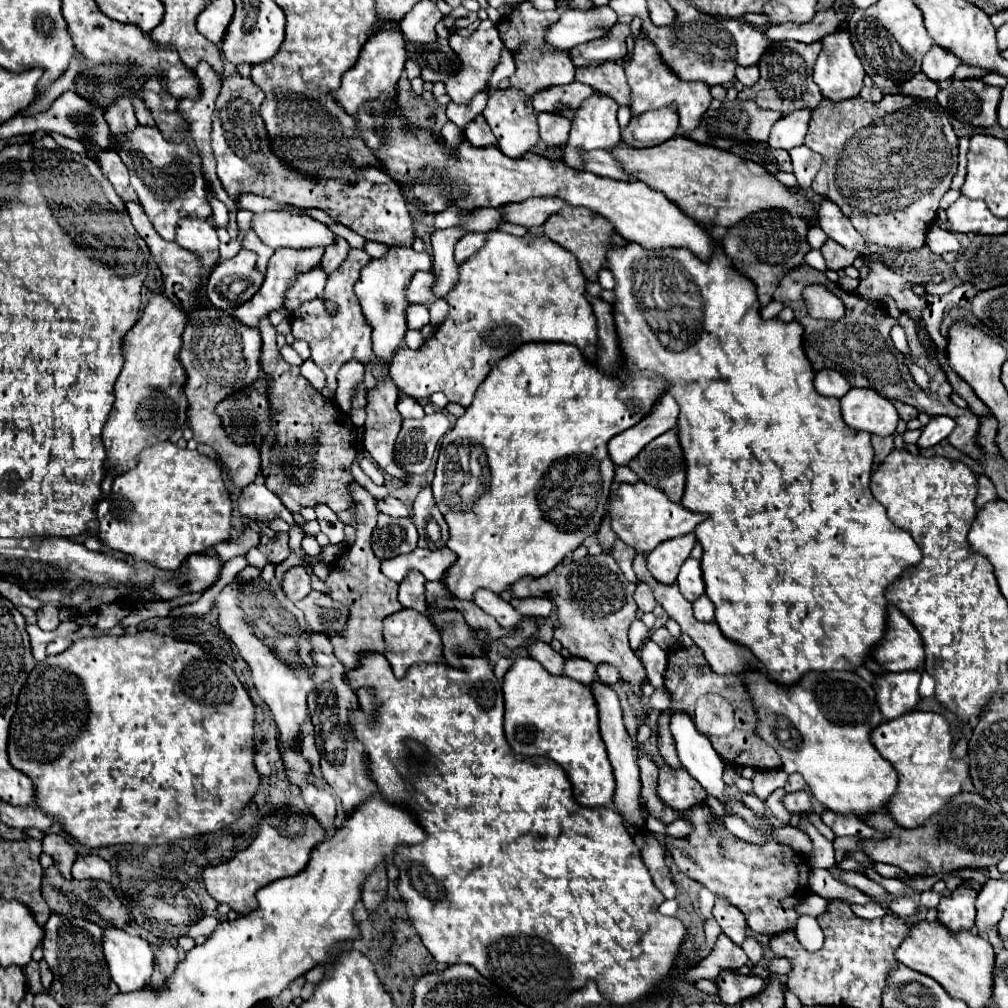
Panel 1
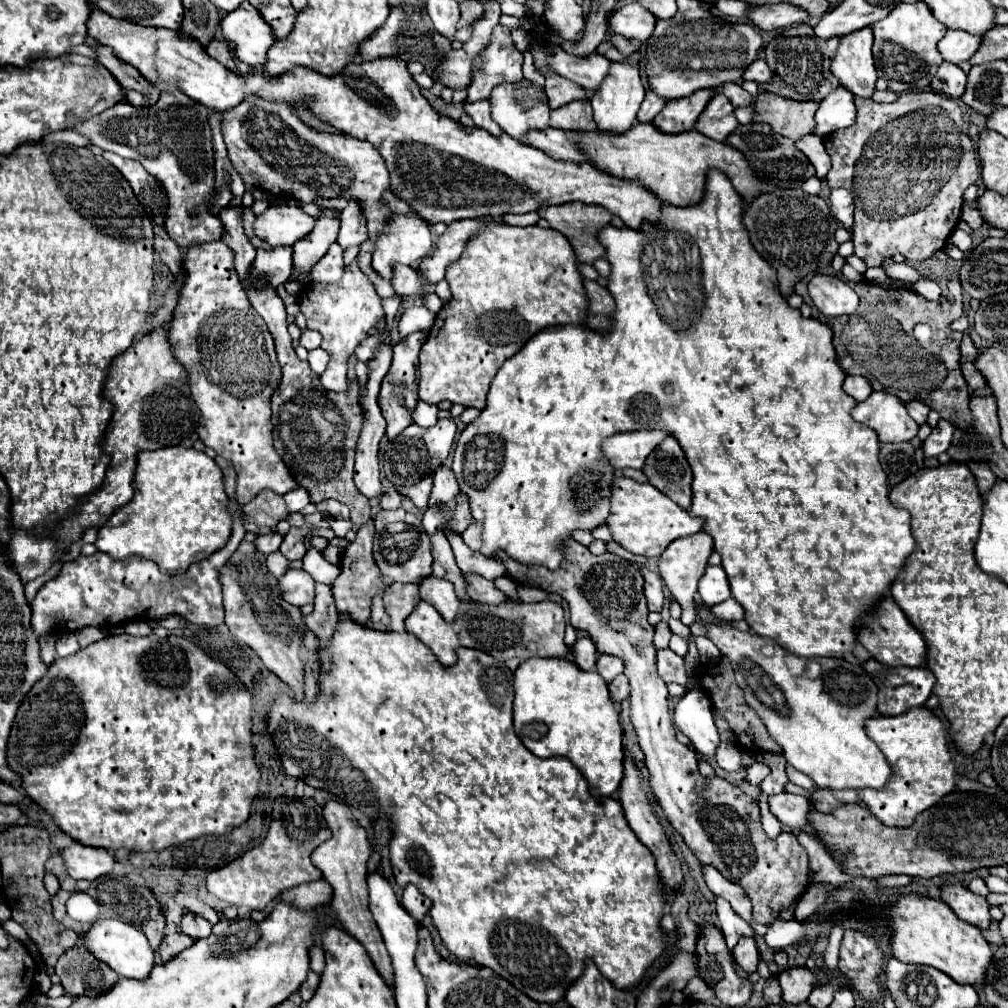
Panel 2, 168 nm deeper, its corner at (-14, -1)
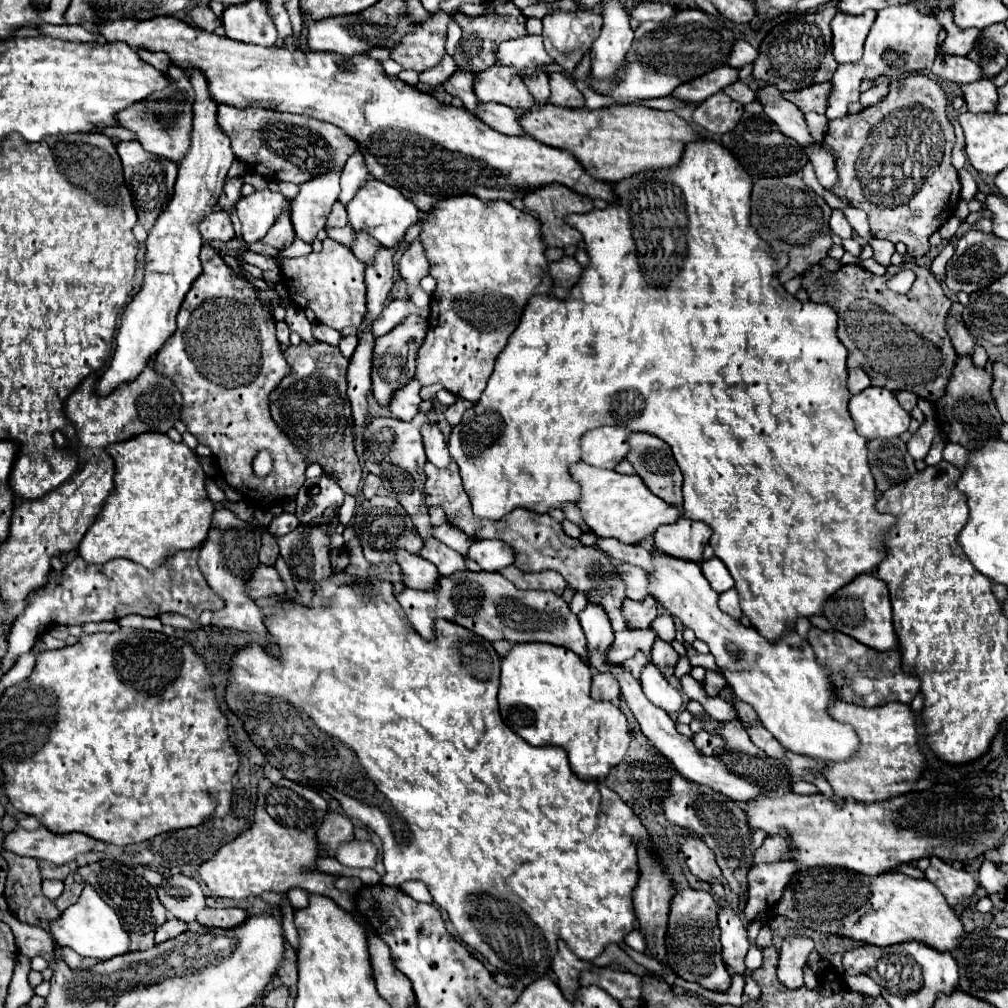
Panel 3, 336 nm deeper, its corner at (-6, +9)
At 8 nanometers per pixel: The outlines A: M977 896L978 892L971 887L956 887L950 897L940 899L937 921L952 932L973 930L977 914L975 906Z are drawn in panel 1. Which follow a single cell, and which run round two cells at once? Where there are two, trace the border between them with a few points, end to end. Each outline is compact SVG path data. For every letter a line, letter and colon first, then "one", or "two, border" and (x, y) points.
A: one

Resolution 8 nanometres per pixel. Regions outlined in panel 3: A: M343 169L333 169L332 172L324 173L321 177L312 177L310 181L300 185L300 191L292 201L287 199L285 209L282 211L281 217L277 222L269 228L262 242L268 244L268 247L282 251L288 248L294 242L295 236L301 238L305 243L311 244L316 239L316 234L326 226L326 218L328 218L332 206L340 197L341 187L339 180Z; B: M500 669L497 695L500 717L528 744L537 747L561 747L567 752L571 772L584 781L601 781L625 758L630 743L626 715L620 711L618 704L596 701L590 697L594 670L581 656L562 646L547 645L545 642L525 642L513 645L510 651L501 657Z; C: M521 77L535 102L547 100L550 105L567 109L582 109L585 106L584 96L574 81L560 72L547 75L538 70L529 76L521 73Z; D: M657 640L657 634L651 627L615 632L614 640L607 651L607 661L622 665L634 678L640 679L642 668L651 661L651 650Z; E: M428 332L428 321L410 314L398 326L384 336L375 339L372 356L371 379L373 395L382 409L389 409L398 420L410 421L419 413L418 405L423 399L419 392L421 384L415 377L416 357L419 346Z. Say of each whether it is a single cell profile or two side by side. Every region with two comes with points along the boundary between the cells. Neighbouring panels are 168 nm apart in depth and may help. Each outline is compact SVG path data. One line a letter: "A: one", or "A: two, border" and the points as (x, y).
A: two, border (291, 201), (290, 221), (295, 235)
B: one
C: two, border (549, 75), (550, 95), (546, 99)
D: two, border (650, 657), (638, 651), (622, 664)
E: two, border (414, 377), (392, 393), (387, 405), (388, 408)

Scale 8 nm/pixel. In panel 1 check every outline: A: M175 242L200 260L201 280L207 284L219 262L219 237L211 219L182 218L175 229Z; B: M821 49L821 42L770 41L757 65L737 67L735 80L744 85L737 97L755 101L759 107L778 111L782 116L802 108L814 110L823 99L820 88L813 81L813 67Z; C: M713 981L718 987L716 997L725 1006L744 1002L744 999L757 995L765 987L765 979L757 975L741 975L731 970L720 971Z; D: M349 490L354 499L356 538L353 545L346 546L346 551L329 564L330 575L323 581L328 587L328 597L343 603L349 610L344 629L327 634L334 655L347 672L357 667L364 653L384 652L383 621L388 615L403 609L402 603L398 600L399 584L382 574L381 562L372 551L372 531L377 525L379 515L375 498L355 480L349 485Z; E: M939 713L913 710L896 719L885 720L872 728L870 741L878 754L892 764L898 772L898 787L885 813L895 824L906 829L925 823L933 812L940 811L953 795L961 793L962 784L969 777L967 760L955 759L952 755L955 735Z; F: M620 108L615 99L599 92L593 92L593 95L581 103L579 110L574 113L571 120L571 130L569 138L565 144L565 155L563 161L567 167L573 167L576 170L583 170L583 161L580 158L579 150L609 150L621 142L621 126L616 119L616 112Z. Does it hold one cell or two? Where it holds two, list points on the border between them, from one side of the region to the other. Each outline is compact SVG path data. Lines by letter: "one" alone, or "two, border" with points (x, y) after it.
A: one
B: two, border (757, 65), (759, 76), (756, 82), (750, 86), (744, 86)
C: one
D: one
E: one
F: one

